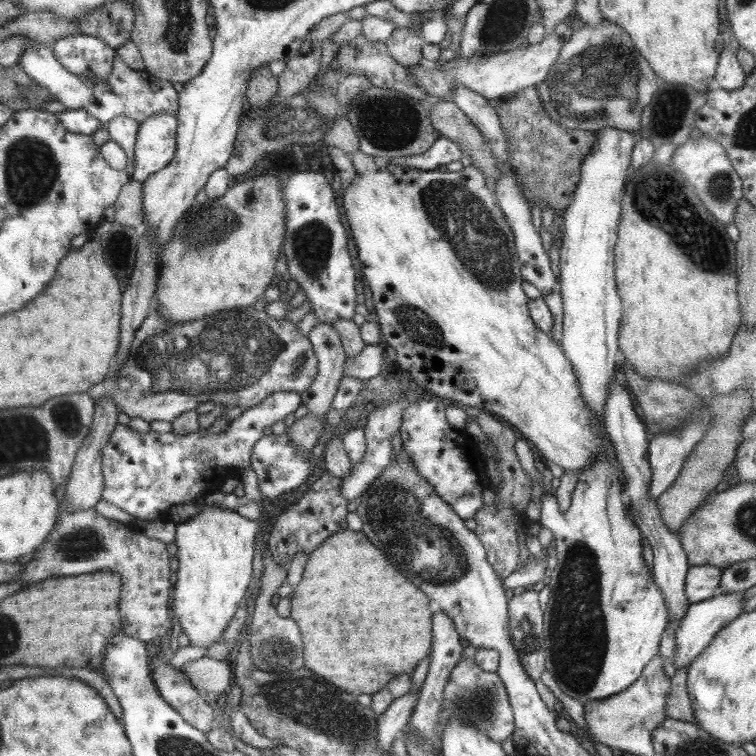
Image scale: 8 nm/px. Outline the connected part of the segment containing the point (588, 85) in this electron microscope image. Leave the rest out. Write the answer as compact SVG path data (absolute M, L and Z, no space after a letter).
M602 20L593 28L583 26L563 42L558 58L535 89L539 92L546 115L565 129L593 133L601 128L615 128L636 133L642 124L643 108L651 102L659 82L658 75L634 47L628 34L619 25Z

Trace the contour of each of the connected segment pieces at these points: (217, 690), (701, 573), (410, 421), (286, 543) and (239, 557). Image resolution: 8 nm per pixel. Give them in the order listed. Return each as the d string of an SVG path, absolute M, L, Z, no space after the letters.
M205 654L184 664L183 672L190 677L190 683L197 689L198 695L211 700L226 693L233 681L230 661L215 660Z
M711 565L689 566L685 582L685 595L690 605L713 598L721 584L722 569Z
M430 396L411 403L407 405L407 409L402 410L402 421L398 430L402 452L409 456L415 469L418 470L420 476L423 476L422 479L433 485L437 495L446 501L462 520L467 520L467 518L474 518L474 514L481 506L484 506L483 500L481 500L481 492L487 486L486 472L483 472L484 480L481 480L479 470L485 470L485 468L481 468L481 464L477 464L475 442L469 438L469 435L465 436L463 430L459 432L451 430L445 416L443 416L443 410L445 410L445 403Z
M324 472L303 493L301 498L275 518L275 523L272 525L265 545L268 546L273 560L281 568L285 568L299 551L305 551L309 554L329 536L333 535L334 532L347 529L347 524L345 523L347 500L341 493L341 486L342 480L339 477L331 476L331 474Z
M204 504L197 515L176 524L174 544L178 548L178 567L171 609L189 644L207 649L219 641L241 607L239 602L246 596L247 582L252 580L251 558L254 558L256 532L257 522L218 505Z

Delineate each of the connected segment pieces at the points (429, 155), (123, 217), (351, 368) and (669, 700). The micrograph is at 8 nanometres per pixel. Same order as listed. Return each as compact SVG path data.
M439 137L433 141L433 144L423 154L387 158L386 160L392 165L432 171L441 164L445 165L449 164L449 162L455 162L455 160L459 161L462 155L455 142L445 137Z
M129 179L111 207L114 209L113 222L124 227L141 228L144 220L141 183Z
M379 344L365 345L357 357L345 358L343 375L366 381L381 374L383 359L389 359L389 351L381 350Z
M685 666L677 668L673 677L670 678L670 690L666 696L666 718L673 720L694 722L691 703L686 693Z

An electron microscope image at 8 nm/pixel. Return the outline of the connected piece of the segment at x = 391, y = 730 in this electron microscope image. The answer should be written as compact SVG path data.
M406 693L394 698L391 704L377 716L377 731L375 740L383 749L389 749L394 738L407 727L411 711L416 705L417 693Z

